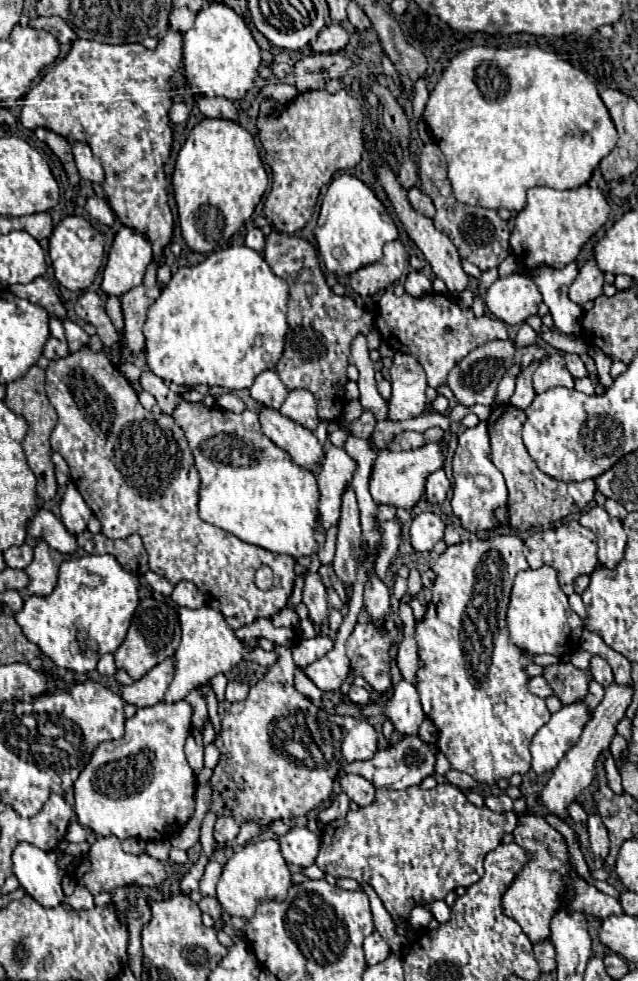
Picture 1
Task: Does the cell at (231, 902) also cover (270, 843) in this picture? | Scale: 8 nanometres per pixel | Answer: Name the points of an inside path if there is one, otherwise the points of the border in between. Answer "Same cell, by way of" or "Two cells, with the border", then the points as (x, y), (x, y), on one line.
Same cell, by way of (224, 898), (243, 884), (249, 869)

